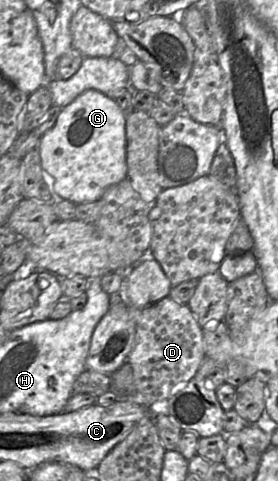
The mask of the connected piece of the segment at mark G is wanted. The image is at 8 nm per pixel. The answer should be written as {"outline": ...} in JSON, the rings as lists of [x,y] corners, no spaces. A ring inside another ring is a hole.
{"outline":[[[94,89],[85,91],[62,108],[55,125],[40,138],[37,146],[41,167],[61,199],[76,205],[95,202],[102,198],[109,187],[127,178],[125,126],[126,115],[117,102]]]}

